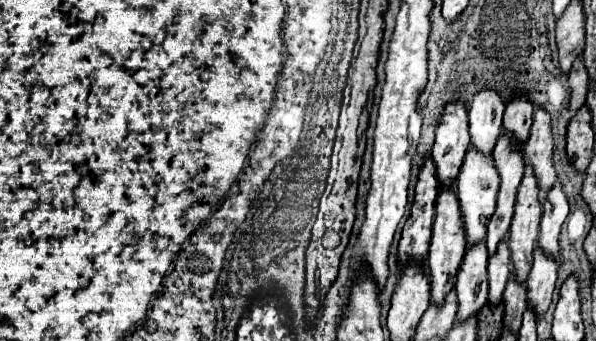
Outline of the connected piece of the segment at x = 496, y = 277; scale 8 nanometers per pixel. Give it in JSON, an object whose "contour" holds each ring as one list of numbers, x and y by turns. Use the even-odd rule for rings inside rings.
{"contour":[[503,240,499,244,499,250,495,252,495,258,489,258,489,306,495,308,499,306,501,298,503,298,503,290,505,290,505,284,511,276,511,270,509,270,509,246,507,246,507,240]]}

